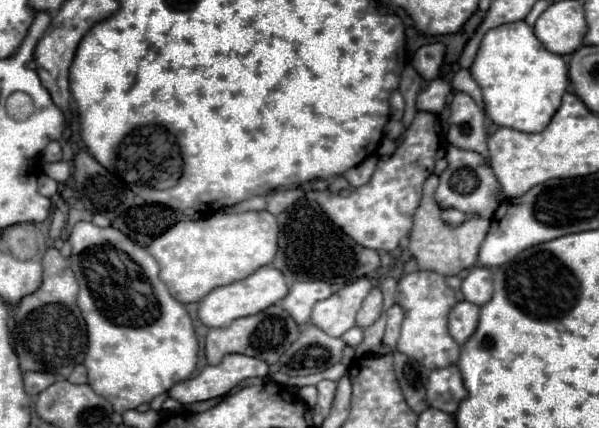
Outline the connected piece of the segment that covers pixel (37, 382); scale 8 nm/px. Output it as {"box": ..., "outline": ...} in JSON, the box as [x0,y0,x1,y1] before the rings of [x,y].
{"box":[23,372,57,396],"outline":[[[25,372],[23,382],[25,382],[25,392],[35,396],[43,392],[47,386],[51,386],[57,378],[53,374],[41,374],[41,372]]]}

